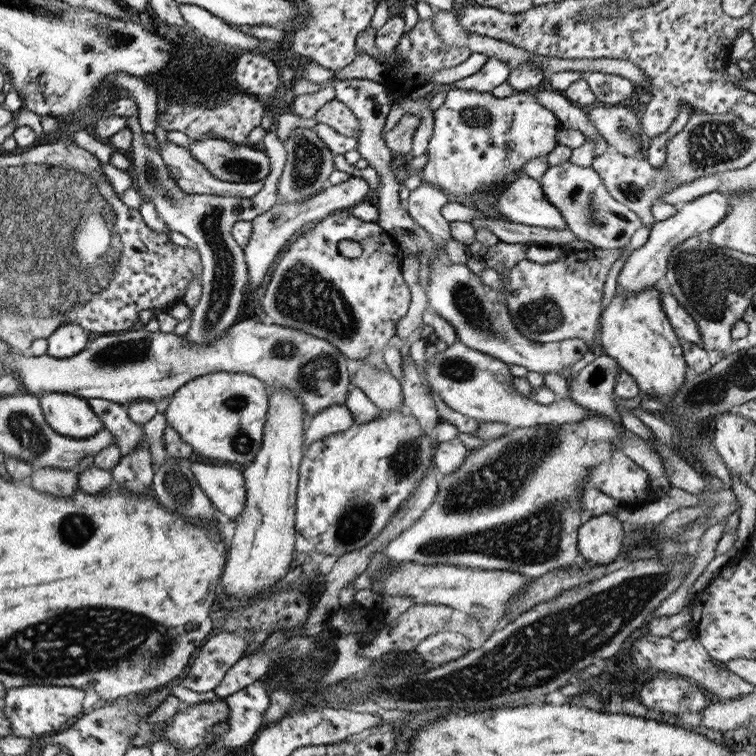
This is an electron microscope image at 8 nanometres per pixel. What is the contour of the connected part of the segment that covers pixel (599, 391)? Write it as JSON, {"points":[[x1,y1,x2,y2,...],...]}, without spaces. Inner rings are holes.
{"points":[[602,353,585,364,568,382,570,400,587,412,615,417,616,405,611,397,619,369,615,359]]}

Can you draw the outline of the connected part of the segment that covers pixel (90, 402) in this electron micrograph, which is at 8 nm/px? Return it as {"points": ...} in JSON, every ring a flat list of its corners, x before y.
{"points":[[99,398,87,399,85,404,101,421,103,429,115,437,115,444,119,447,121,457,144,442,142,426,133,424,126,413,126,407]]}

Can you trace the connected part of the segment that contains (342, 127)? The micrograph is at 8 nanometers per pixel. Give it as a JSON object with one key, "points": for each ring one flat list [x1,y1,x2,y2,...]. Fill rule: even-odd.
{"points":[[330,100,323,104,313,116,313,120,317,123,327,124,346,137,353,137,359,134,360,126,357,117,338,100]]}

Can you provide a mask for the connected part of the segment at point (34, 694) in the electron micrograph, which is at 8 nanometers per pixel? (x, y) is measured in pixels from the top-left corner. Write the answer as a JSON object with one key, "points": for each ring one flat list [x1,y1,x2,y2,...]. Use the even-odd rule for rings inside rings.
{"points":[[27,685,17,688,6,688,4,696,4,715,11,724,13,736,29,738,45,736,68,727,77,720,83,709,81,702,84,691,70,686,37,686]]}

